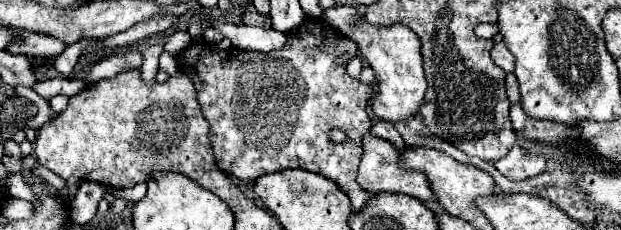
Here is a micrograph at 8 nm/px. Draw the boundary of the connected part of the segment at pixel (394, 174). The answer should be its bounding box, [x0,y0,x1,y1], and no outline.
[358,135,436,201]

